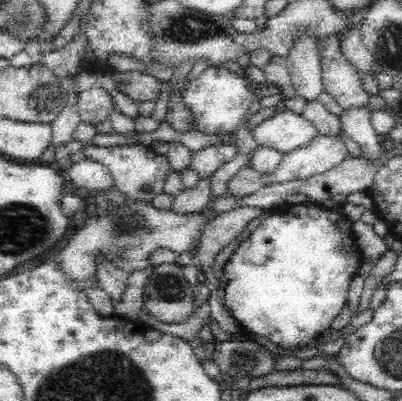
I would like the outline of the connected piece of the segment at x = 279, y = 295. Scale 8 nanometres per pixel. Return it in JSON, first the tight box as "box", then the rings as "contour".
{"box":[223,202,362,350],"contour":[[[314,202],[289,204],[287,209],[264,219],[246,242],[243,265],[225,265],[227,287],[223,295],[226,311],[231,311],[241,329],[263,335],[284,350],[309,349],[309,343],[329,329],[331,321],[343,309],[349,281],[357,275],[355,265],[351,267],[351,263],[357,263],[362,255],[352,236],[352,222],[343,213],[321,208]]]}

